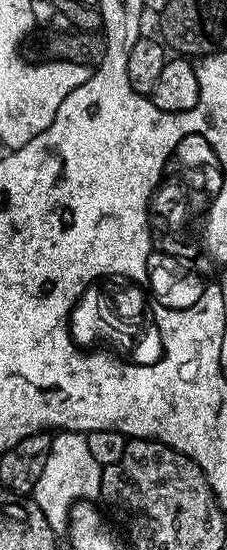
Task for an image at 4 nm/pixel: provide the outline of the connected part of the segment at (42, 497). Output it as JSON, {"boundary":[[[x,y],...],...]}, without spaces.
{"boundary":[[[57,432],[52,435],[51,452],[47,464],[43,464],[43,476],[35,484],[32,497],[55,528],[69,525],[69,509],[78,500],[93,500],[101,493],[102,466],[96,462],[87,448],[84,434]]]}

